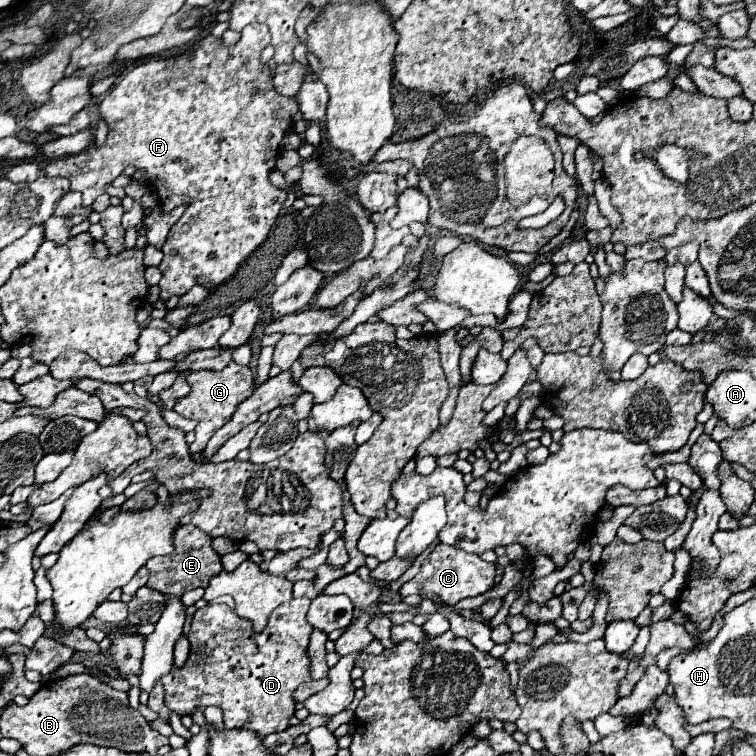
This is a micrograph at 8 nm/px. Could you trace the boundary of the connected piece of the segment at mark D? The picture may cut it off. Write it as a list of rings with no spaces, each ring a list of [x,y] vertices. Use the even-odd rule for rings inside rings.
[[[292,598],[280,604],[268,618],[268,624],[262,632],[254,632],[252,624],[234,614],[226,604],[204,606],[196,610],[192,618],[192,628],[188,634],[190,640],[190,656],[184,668],[174,668],[170,674],[162,678],[164,686],[164,704],[178,712],[180,716],[191,715],[200,706],[218,704],[224,710],[224,726],[226,728],[246,728],[256,732],[262,740],[272,732],[282,732],[290,726],[290,718],[296,712],[296,700],[292,698],[298,684],[310,678],[310,658],[308,658],[308,640],[312,634],[312,626],[306,622],[310,600],[308,598]]]

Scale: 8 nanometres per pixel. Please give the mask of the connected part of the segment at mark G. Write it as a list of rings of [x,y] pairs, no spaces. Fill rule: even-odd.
[[[236,362],[228,364],[224,370],[220,372],[210,372],[210,370],[200,370],[200,372],[190,372],[186,376],[186,382],[190,384],[190,394],[186,398],[182,398],[176,406],[174,412],[178,412],[184,418],[192,418],[198,422],[196,426],[196,440],[190,444],[190,454],[202,452],[210,440],[210,436],[224,426],[224,422],[228,422],[228,418],[232,416],[232,412],[236,410],[236,406],[248,398],[248,394],[252,394],[254,390],[254,376],[252,370],[248,366],[240,366]]]

